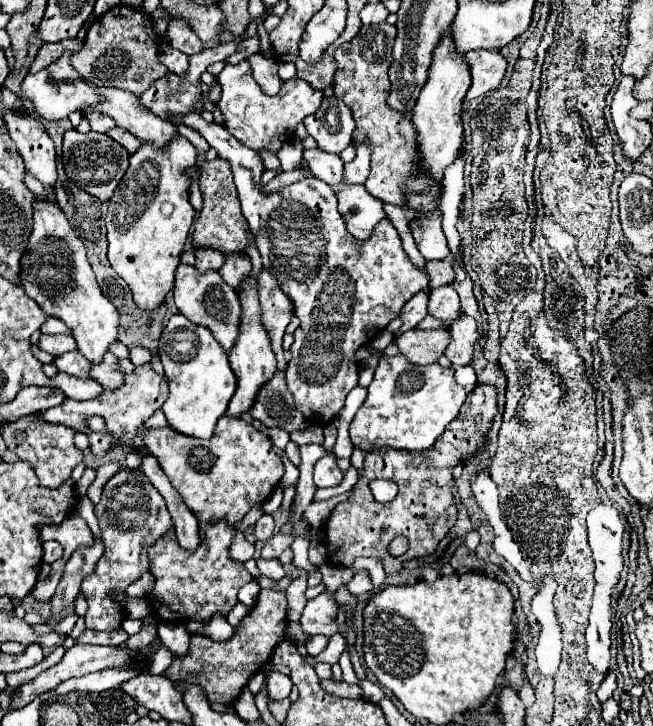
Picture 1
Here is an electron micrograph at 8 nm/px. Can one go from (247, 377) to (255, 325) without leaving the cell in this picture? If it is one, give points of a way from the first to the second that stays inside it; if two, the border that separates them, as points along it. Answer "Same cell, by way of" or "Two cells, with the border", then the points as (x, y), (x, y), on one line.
Same cell, by way of (244, 373)

